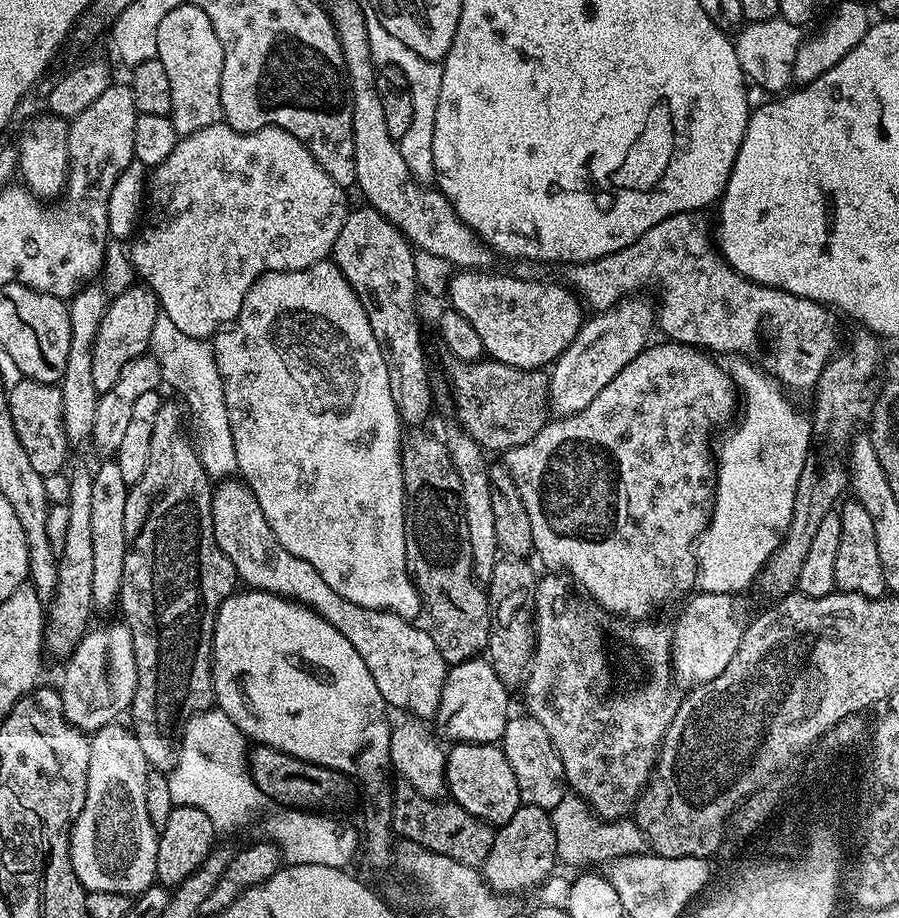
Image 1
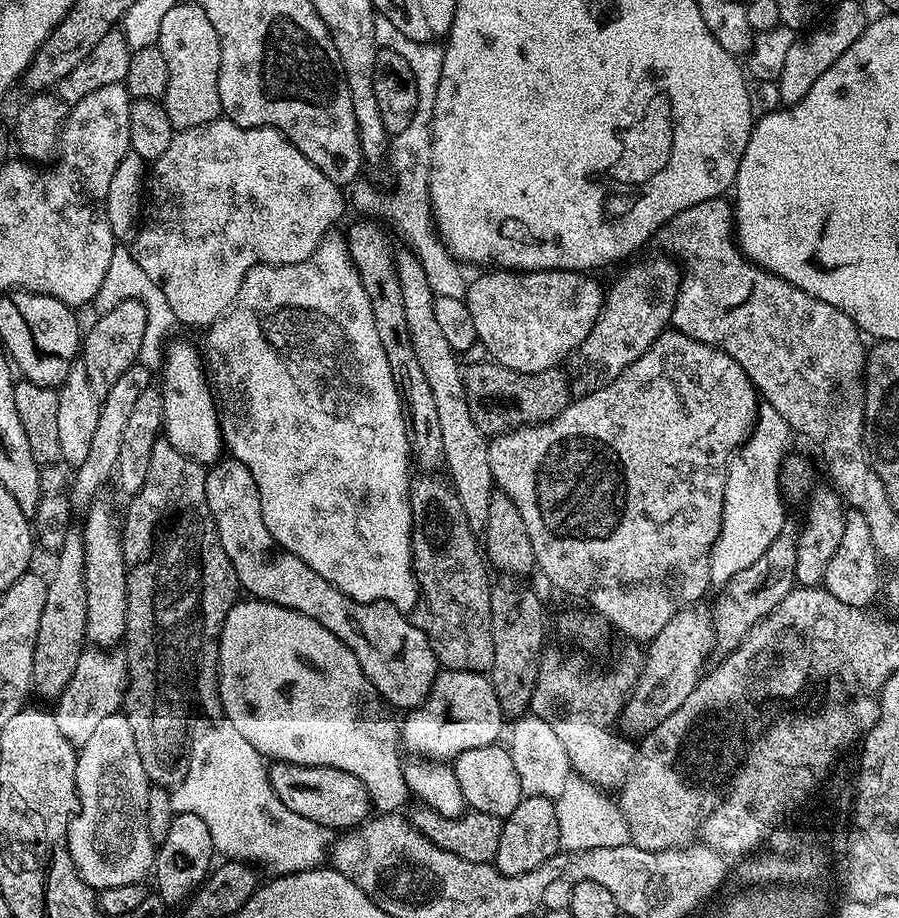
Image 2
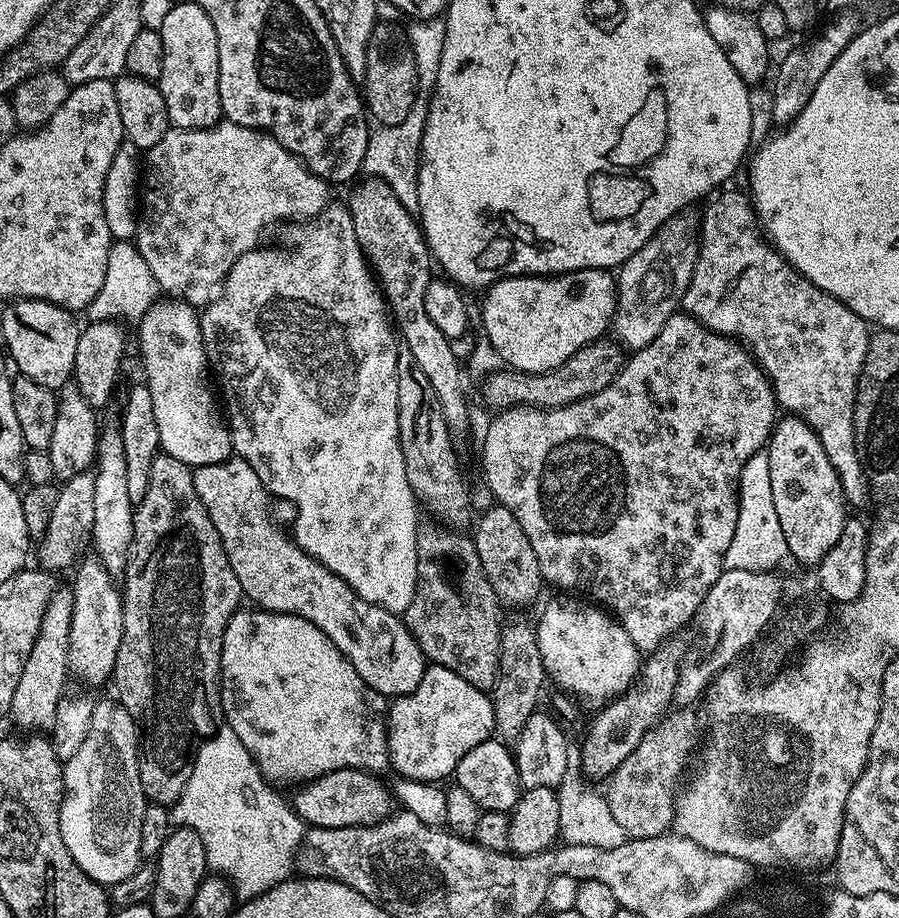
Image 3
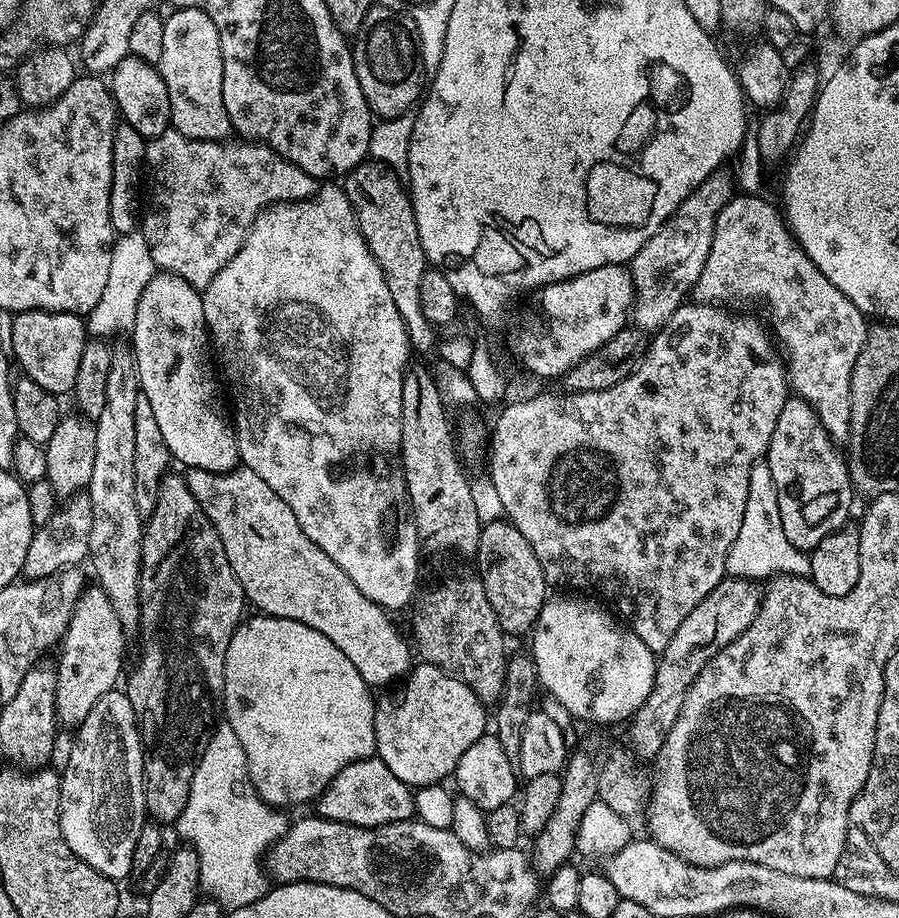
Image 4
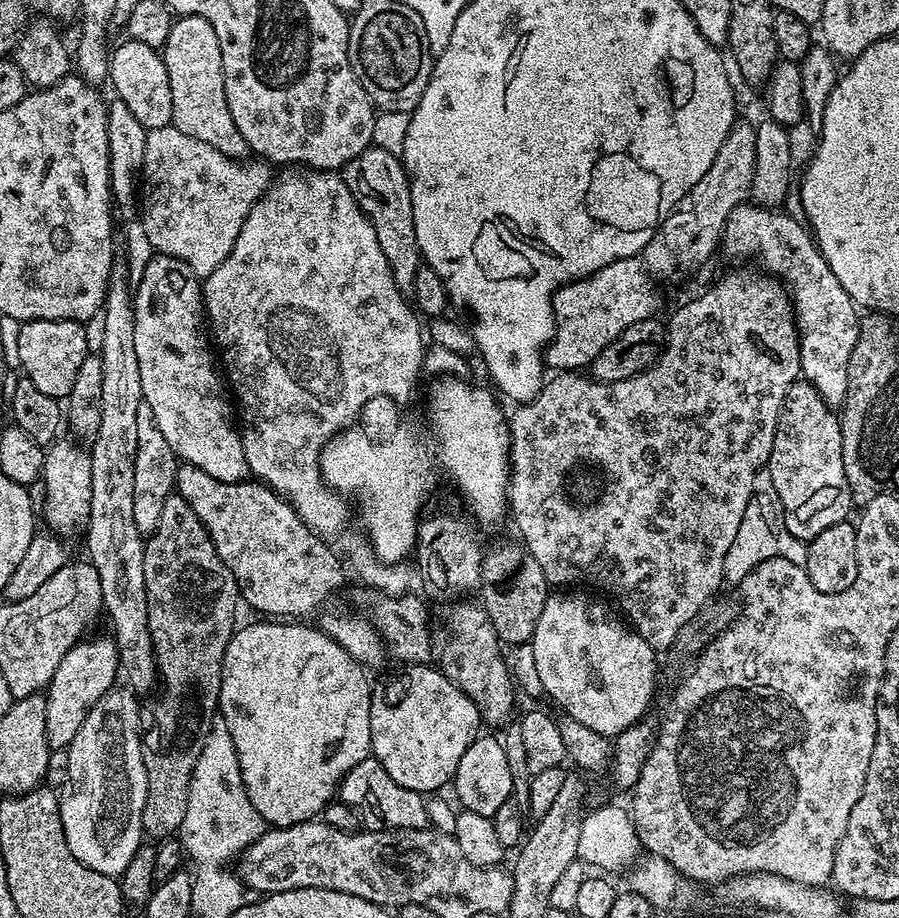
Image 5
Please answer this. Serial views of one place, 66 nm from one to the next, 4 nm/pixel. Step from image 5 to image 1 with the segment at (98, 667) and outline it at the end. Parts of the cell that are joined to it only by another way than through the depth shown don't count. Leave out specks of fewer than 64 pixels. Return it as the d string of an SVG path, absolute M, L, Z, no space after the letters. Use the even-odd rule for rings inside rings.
M104 458L92 472L92 501L90 501L91 543L94 549L94 602L97 613L107 608L115 609L122 586L122 566L126 562L126 498L129 484L122 479L122 473L115 459Z

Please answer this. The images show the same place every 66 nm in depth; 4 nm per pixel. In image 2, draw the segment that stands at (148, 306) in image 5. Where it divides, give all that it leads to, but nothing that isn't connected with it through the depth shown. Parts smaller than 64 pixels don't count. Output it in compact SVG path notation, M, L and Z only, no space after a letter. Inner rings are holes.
M175 340L162 352L164 374L160 389L163 398L164 438L182 454L210 466L221 459L224 452L218 404L206 373L205 361L198 348L196 353L194 345L187 344L184 340Z

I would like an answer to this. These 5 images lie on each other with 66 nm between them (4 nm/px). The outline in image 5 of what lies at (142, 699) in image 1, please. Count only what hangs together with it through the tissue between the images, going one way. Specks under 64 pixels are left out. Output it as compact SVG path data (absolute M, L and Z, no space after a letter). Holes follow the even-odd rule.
M179 494L166 498L162 518L158 518L158 526L147 537L144 552L150 638L156 655L160 697L153 702L152 713L149 716L147 713L147 724L142 732L142 758L146 766L146 806L142 806L142 826L145 837L161 842L175 837L182 826L182 818L186 818L192 767L198 762L198 754L202 754L212 722L218 716L224 655L238 624L236 607L241 607L242 601L238 582L234 574L230 574L226 562L218 558L218 550L206 526L202 526L198 514L190 510L186 498Z

